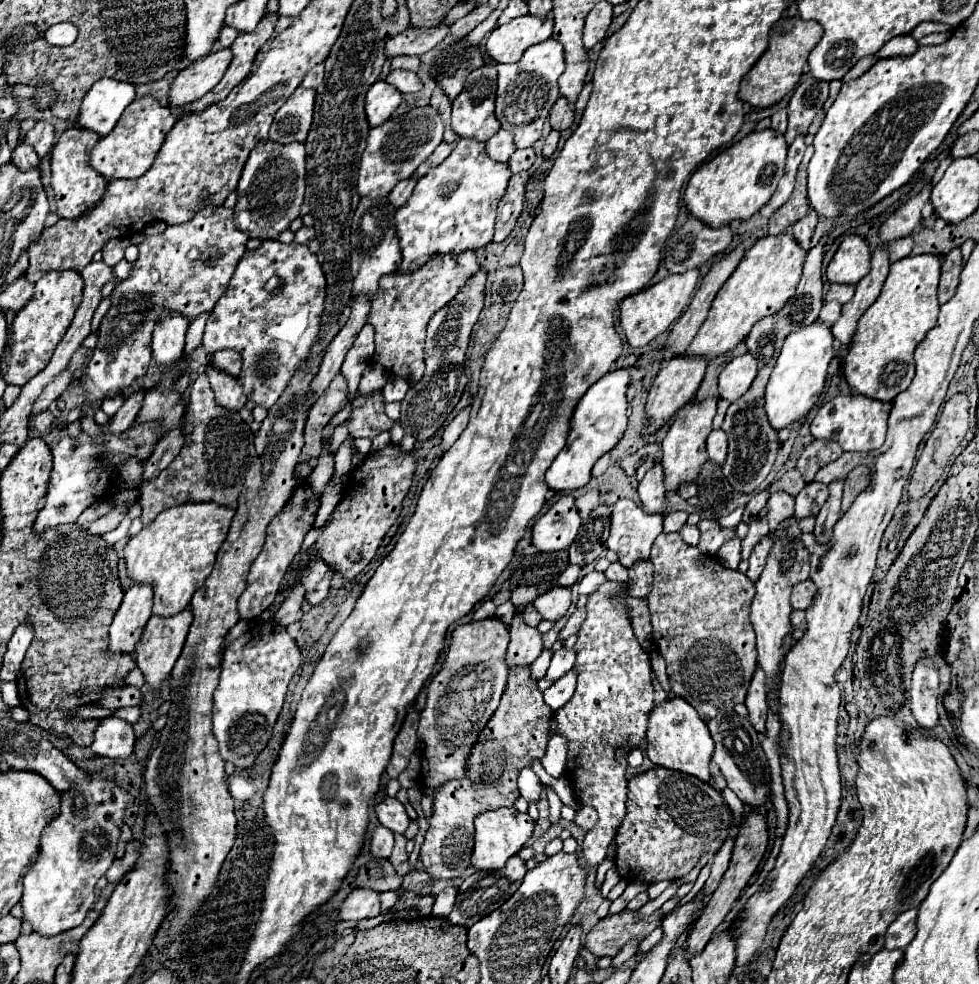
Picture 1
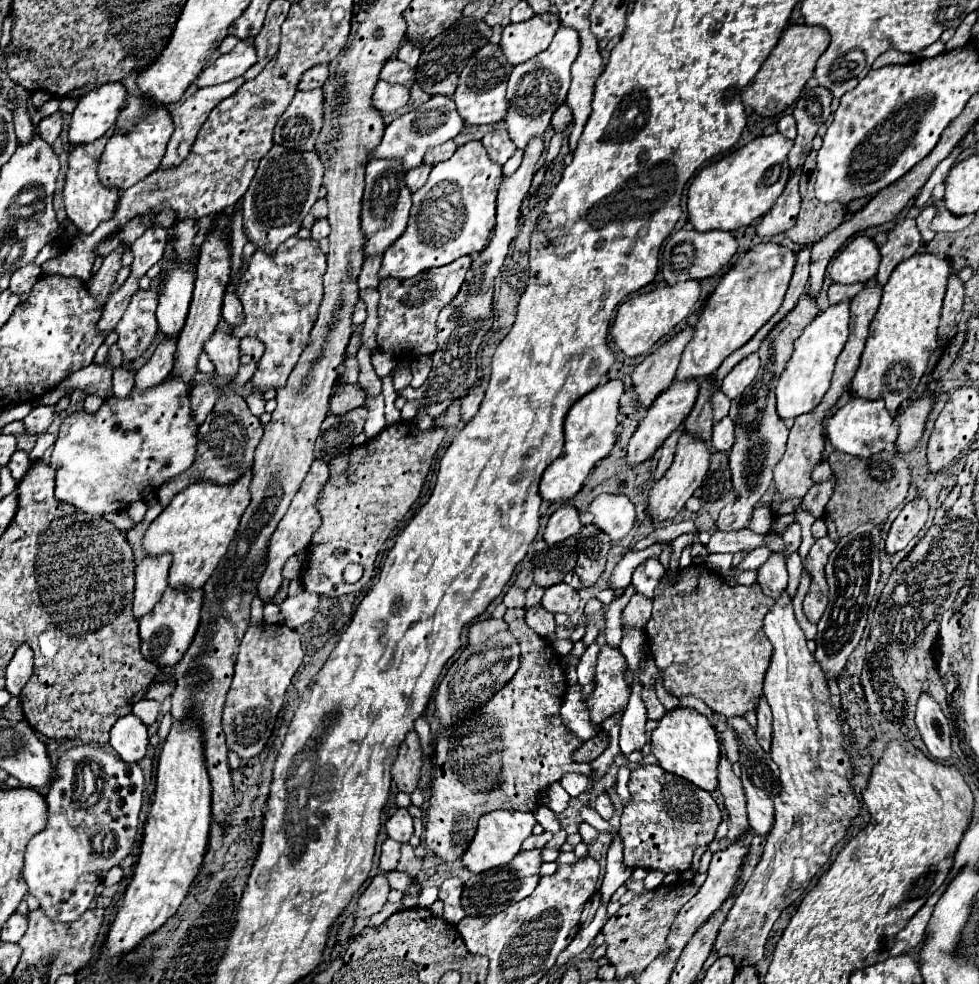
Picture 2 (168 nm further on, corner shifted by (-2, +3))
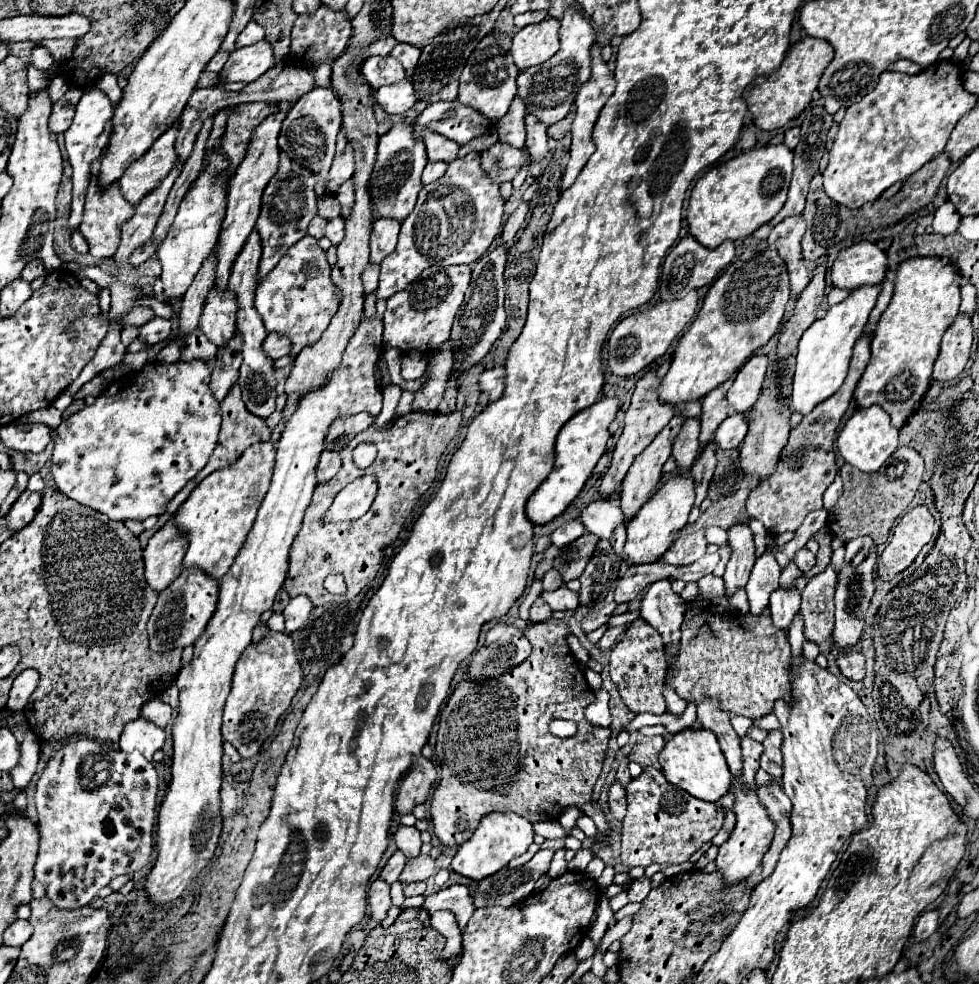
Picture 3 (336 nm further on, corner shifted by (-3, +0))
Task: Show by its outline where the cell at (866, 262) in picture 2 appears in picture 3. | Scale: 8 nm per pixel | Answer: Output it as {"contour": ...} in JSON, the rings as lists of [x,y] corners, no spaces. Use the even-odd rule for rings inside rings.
{"contour":[[[859,241],[845,247],[833,267],[831,279],[839,289],[857,289],[861,285],[877,285],[883,281],[887,271],[887,255],[871,241]]]}

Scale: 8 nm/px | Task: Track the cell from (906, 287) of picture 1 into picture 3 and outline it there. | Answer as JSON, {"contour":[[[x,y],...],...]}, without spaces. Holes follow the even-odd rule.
{"contour":[[[911,257],[897,269],[893,299],[875,329],[871,361],[855,389],[855,401],[861,409],[881,405],[891,415],[891,423],[897,429],[901,429],[919,409],[919,403],[931,385],[931,371],[941,337],[959,313],[961,299],[955,277],[955,267],[939,257]]]}

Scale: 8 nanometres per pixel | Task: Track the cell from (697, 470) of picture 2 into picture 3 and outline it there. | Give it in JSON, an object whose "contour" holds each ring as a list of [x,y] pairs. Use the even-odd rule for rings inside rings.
{"contour":[[[681,473],[667,483],[659,487],[659,491],[653,495],[651,501],[645,503],[645,507],[639,511],[635,519],[627,523],[627,543],[623,547],[621,559],[627,565],[643,565],[643,563],[657,563],[661,555],[671,547],[675,541],[675,535],[681,531],[681,527],[687,525],[687,517],[693,509],[695,489],[691,483],[689,473]]]}

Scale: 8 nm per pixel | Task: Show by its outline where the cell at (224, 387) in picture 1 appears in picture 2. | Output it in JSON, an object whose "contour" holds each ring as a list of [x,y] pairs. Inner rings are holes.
{"contour":[[[216,330],[216,334],[206,342],[206,354],[214,364],[214,372],[220,378],[226,380],[234,380],[238,376],[238,368],[240,368],[240,356],[238,356],[238,340],[234,340],[230,336],[230,332],[220,332]]]}

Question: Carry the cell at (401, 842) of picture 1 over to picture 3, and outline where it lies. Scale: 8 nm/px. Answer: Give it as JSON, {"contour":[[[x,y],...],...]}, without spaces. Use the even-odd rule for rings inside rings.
{"contour":[[[419,855],[417,859],[407,861],[403,873],[399,875],[401,883],[415,883],[415,881],[425,881],[435,873],[435,861],[429,855]]]}

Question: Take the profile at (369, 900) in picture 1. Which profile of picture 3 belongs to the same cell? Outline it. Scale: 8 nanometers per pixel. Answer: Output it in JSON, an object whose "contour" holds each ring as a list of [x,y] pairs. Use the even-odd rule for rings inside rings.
{"contour":[[[375,879],[369,887],[369,911],[371,917],[377,921],[383,921],[387,917],[387,911],[391,907],[389,897],[389,885],[383,879]]]}

